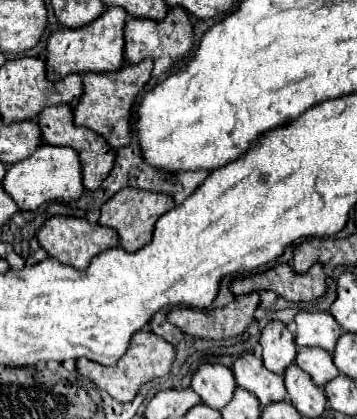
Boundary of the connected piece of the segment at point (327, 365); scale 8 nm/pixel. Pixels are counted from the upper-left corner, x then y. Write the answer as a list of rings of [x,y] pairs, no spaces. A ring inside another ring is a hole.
[[[300,348],[296,362],[306,374],[310,374],[318,388],[324,388],[326,382],[340,374],[332,362],[332,354],[320,348]]]

